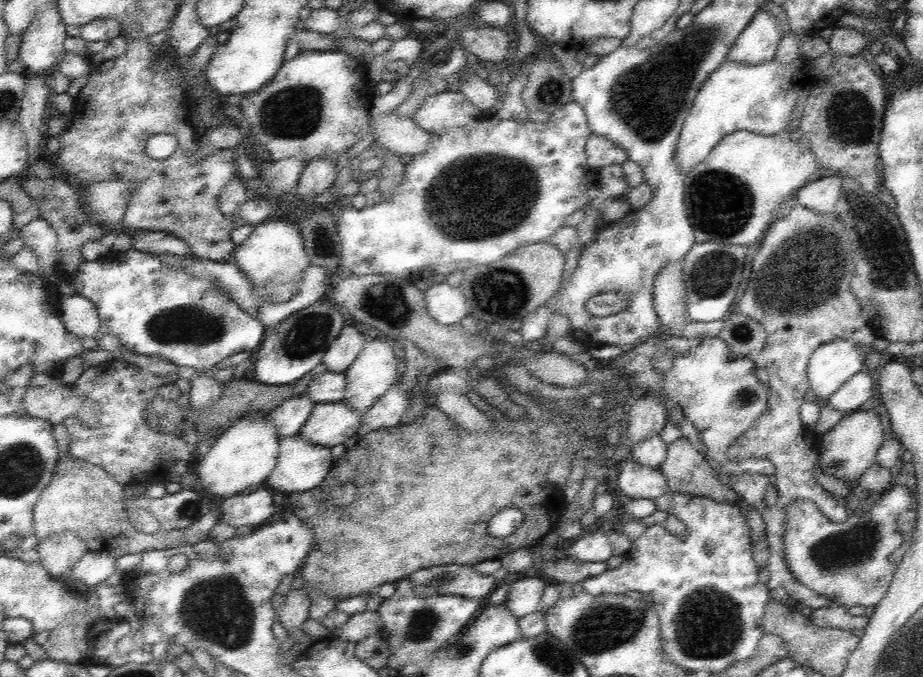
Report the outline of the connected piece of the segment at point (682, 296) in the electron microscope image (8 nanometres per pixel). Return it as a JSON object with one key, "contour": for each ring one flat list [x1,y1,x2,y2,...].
{"contour":[[684,258,667,262,660,267,653,282,653,306,659,315,662,329,664,329,665,334,670,336,681,336,682,328,688,324,686,287,682,268,684,268]]}

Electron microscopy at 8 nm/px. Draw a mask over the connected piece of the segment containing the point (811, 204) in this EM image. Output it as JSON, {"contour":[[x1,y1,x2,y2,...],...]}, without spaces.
{"contour":[[826,176,801,186,796,194,797,203,818,214,833,212,842,190,842,177]]}

